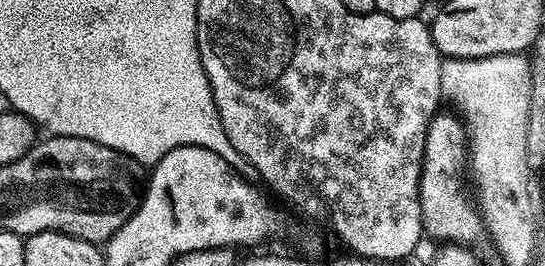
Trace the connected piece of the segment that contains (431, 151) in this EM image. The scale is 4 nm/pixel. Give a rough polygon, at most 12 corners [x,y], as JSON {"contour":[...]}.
{"contour":[[462,123],[429,124],[419,203],[426,237],[467,240],[481,230],[455,166]]}

